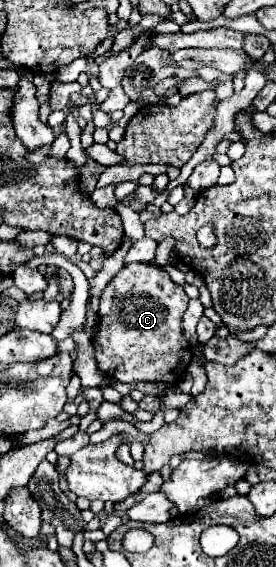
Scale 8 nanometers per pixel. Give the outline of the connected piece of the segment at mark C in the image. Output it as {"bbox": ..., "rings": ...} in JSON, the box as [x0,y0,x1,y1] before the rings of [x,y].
{"bbox":[92,262,192,386],"rings":[[[154,262],[148,264],[126,264],[104,288],[100,296],[97,331],[92,338],[98,368],[110,376],[110,380],[126,382],[142,380],[142,382],[164,382],[166,386],[174,386],[184,376],[190,360],[192,350],[182,332],[182,316],[186,312],[190,298],[186,296],[184,288],[174,284],[168,272]]]}

